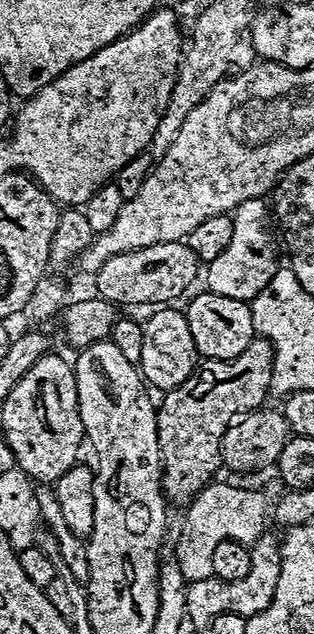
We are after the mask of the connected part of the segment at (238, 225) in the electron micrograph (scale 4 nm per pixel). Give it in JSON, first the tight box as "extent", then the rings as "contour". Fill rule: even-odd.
{"extent":[207,198,278,301],"contour":[[[263,198],[247,199],[231,212],[234,237],[230,237],[230,245],[226,250],[218,253],[218,257],[214,257],[214,261],[207,264],[207,290],[218,293],[222,297],[250,301],[255,295],[262,293],[262,289],[266,289],[266,281],[274,277],[278,266],[275,251],[276,243],[278,247],[278,239],[274,234],[274,219],[270,214],[269,204],[267,207],[264,202]]]}

